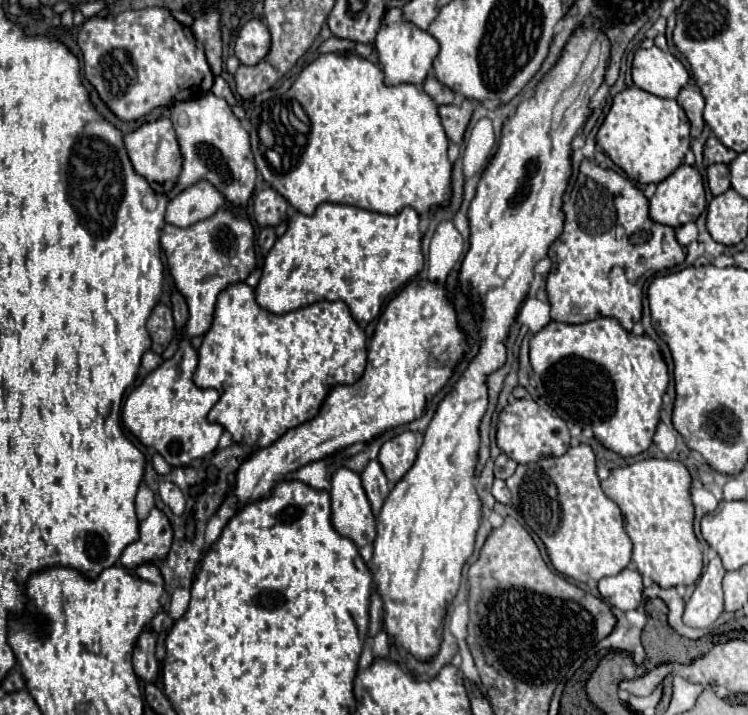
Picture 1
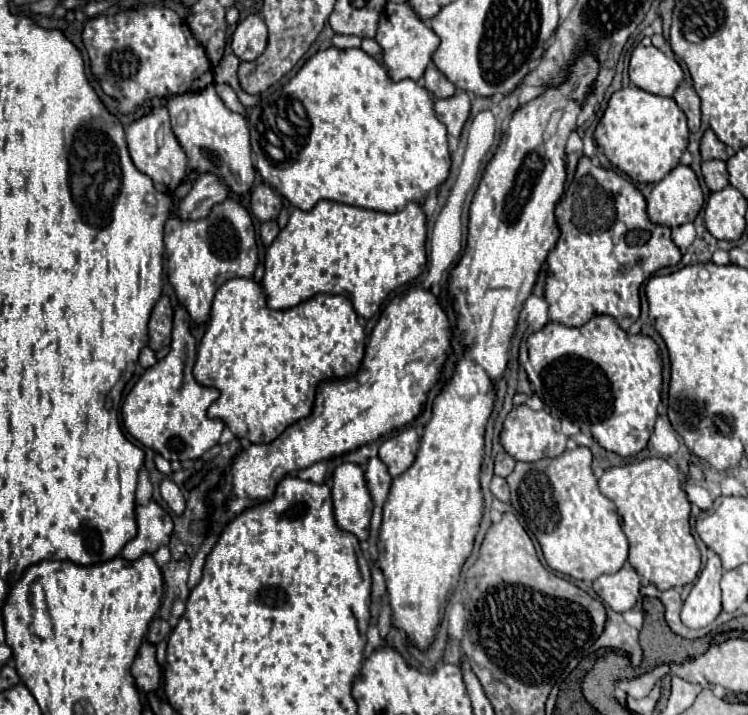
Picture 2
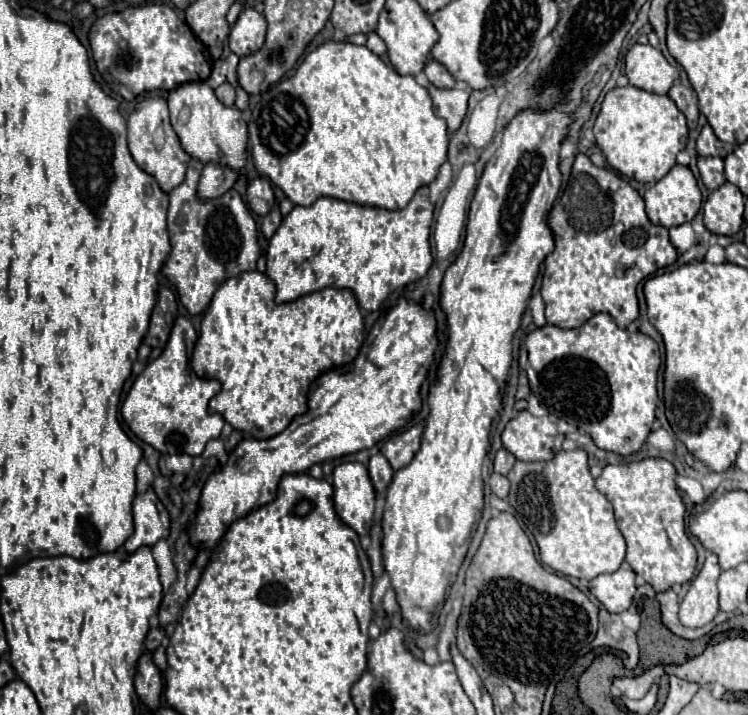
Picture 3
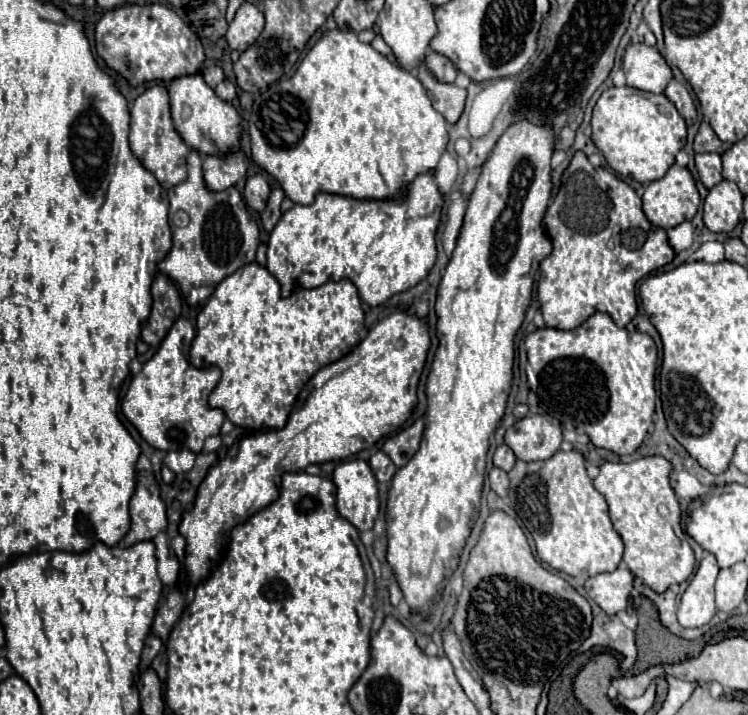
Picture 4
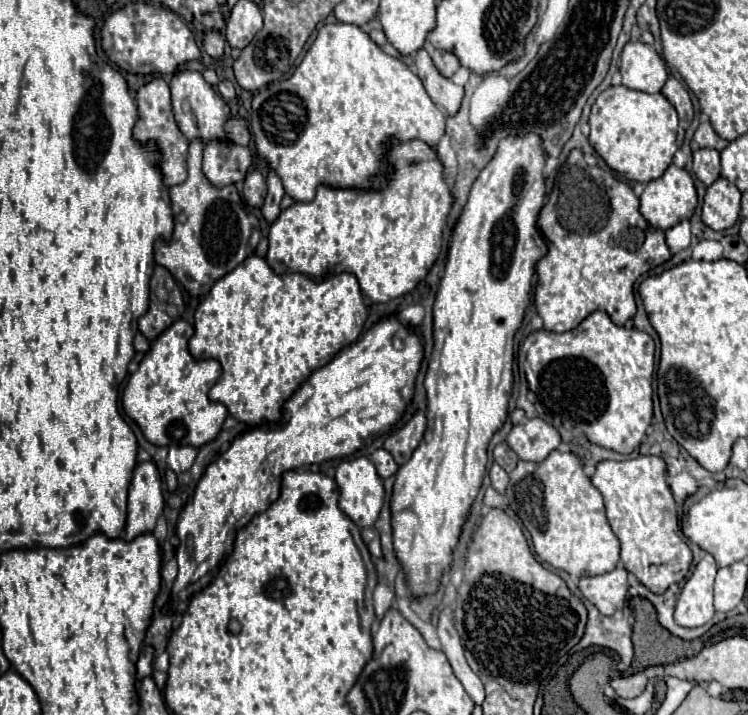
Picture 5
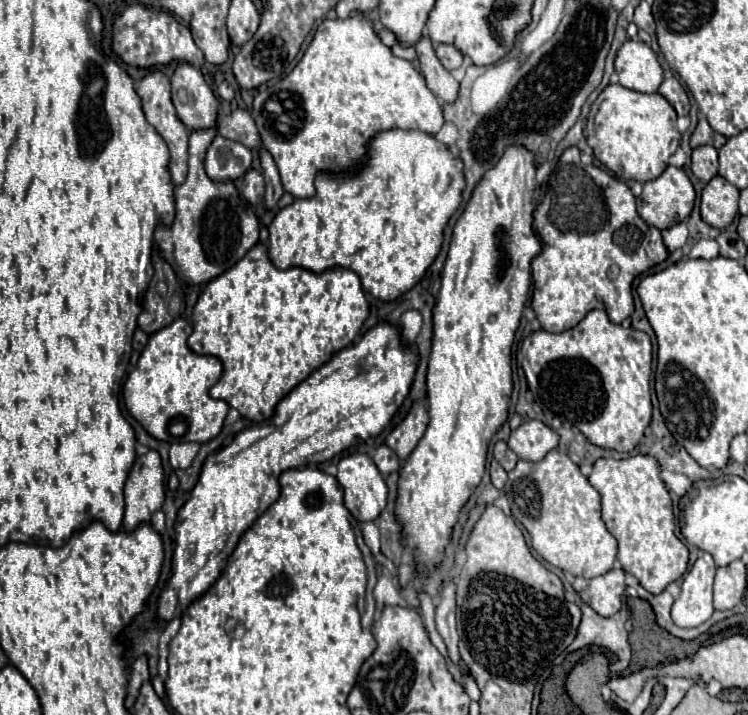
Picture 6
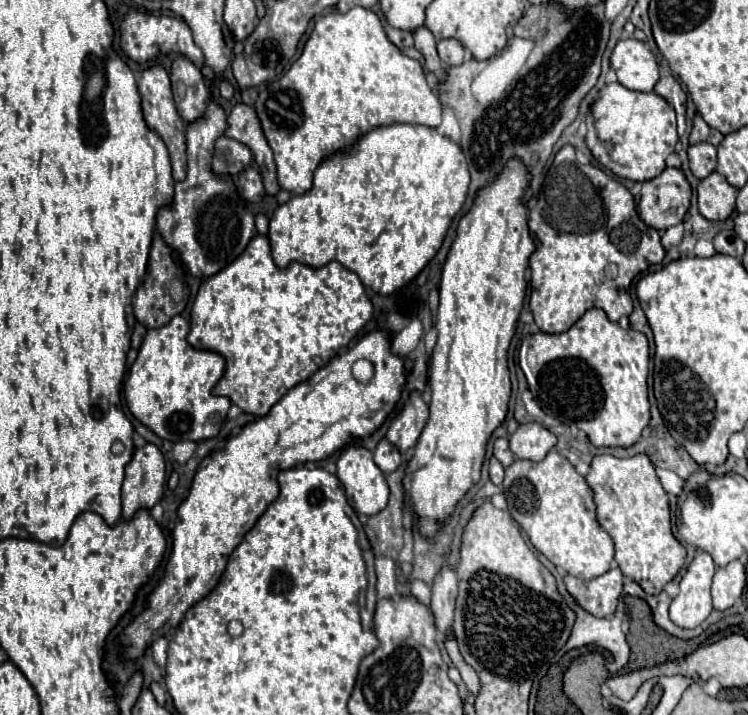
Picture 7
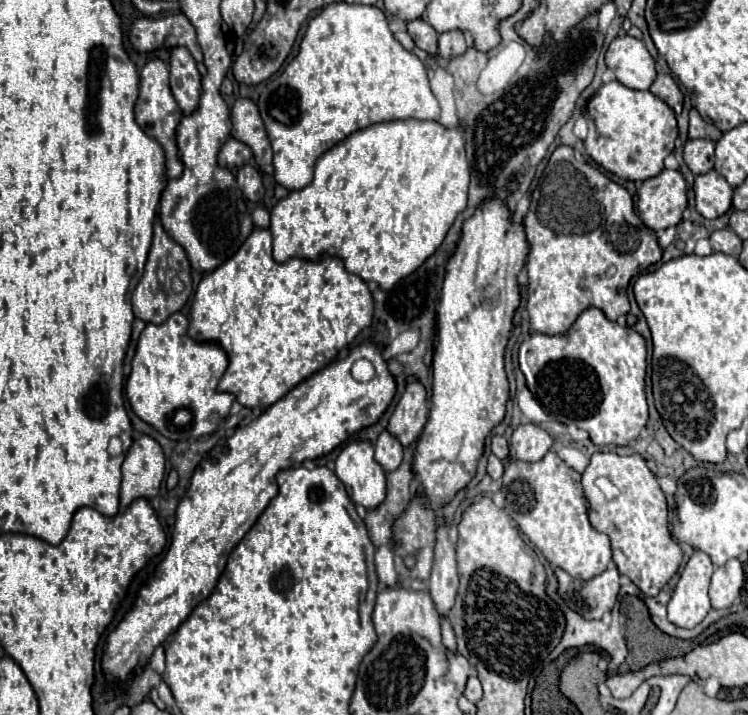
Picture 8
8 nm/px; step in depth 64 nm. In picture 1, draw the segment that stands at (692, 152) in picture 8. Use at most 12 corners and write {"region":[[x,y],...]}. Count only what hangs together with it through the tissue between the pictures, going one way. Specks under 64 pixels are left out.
{"region":[[726,164],[708,166],[708,186],[714,196],[724,194],[730,184]]}

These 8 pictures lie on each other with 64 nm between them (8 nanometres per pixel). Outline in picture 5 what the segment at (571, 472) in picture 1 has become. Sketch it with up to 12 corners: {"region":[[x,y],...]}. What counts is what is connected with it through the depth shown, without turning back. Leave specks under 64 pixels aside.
{"region":[[576,454],[520,460],[506,498],[579,596],[620,540]]}

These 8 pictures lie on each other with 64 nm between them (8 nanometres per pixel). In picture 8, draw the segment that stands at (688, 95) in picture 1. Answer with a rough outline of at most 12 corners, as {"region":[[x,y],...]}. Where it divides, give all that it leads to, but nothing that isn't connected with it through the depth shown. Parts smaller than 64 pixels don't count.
{"region":[[658,74],[650,92],[662,98],[676,114],[684,96],[670,74]]}

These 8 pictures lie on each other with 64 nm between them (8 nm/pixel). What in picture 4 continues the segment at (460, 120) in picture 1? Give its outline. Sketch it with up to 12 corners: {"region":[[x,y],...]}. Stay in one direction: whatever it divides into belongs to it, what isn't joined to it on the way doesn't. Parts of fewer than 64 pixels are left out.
{"region":[[424,64],[418,78],[434,108],[456,124],[466,90],[438,82]]}

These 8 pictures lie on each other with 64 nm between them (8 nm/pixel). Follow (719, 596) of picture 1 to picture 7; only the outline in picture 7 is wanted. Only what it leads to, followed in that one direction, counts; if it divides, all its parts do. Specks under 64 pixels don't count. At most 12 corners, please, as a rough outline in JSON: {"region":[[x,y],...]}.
{"region":[[698,552],[670,604],[680,628],[700,626],[712,612],[714,562]]}

